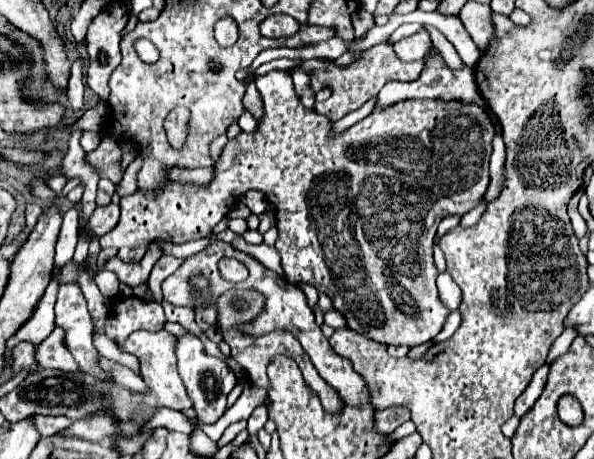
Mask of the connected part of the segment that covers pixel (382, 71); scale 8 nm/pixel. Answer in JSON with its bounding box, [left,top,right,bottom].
[302,44,426,120]

